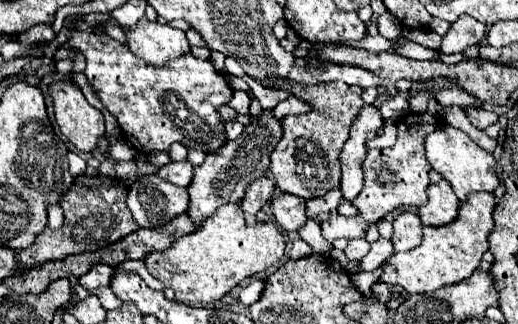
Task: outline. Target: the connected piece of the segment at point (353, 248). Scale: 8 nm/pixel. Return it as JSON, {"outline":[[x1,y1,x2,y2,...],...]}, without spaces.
{"outline":[[351,239,351,241,349,241,349,245,347,245,347,249,345,249,345,255,347,255,347,261,349,261,347,271,349,271,351,275,355,275,355,273,361,271,361,269,359,269,359,263,361,263,361,259,367,255,367,251,369,251,369,243,367,243,365,239]]}

